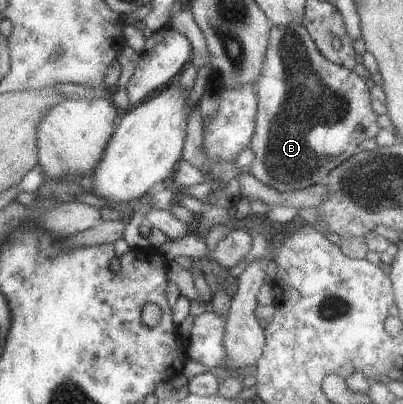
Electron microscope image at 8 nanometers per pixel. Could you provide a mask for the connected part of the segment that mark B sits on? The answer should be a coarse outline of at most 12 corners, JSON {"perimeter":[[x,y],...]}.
{"perimeter":[[271,24],[247,173],[318,184],[380,130],[364,82]]}

